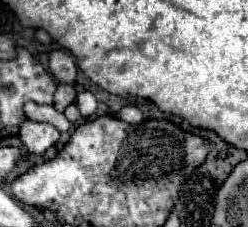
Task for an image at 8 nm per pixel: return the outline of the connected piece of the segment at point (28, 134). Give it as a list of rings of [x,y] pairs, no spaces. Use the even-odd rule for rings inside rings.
[[[26,119],[20,125],[18,139],[28,147],[30,153],[42,155],[48,147],[52,147],[54,143],[58,143],[60,131],[54,125],[50,125],[50,123],[40,123],[40,121]]]

